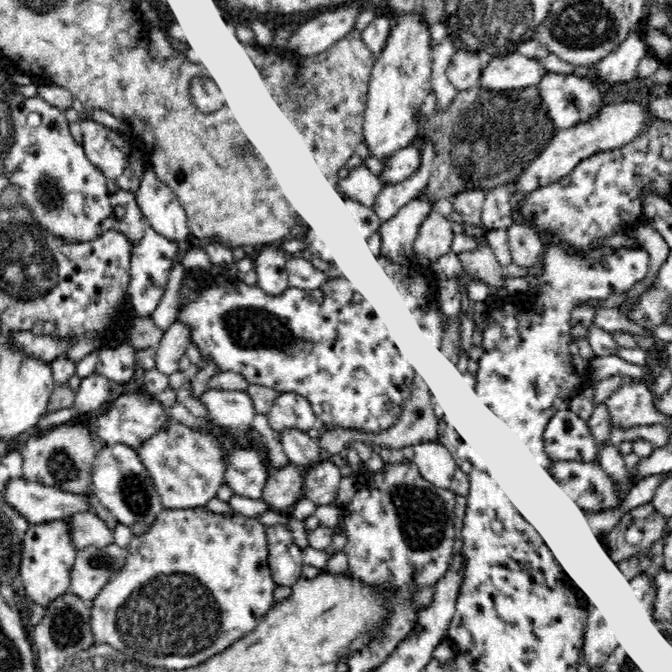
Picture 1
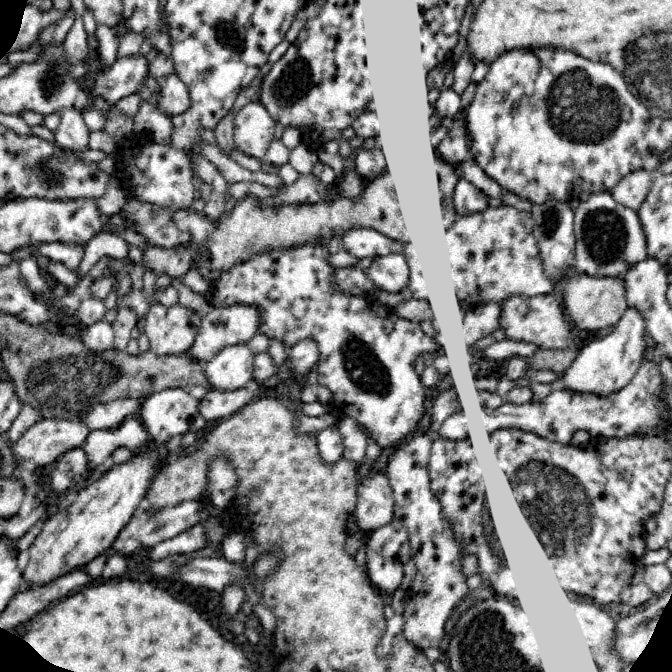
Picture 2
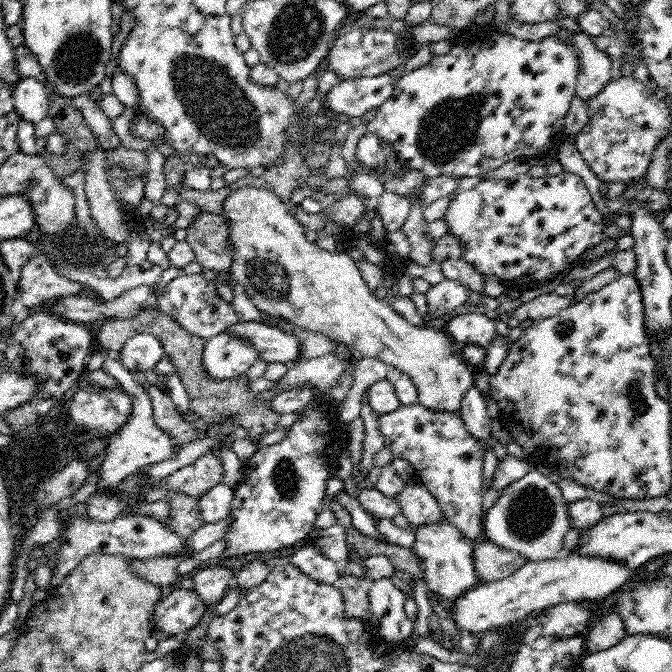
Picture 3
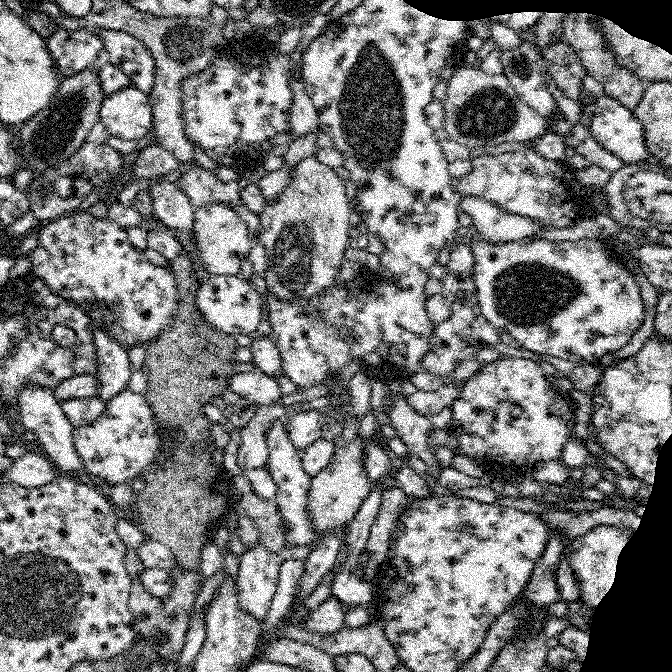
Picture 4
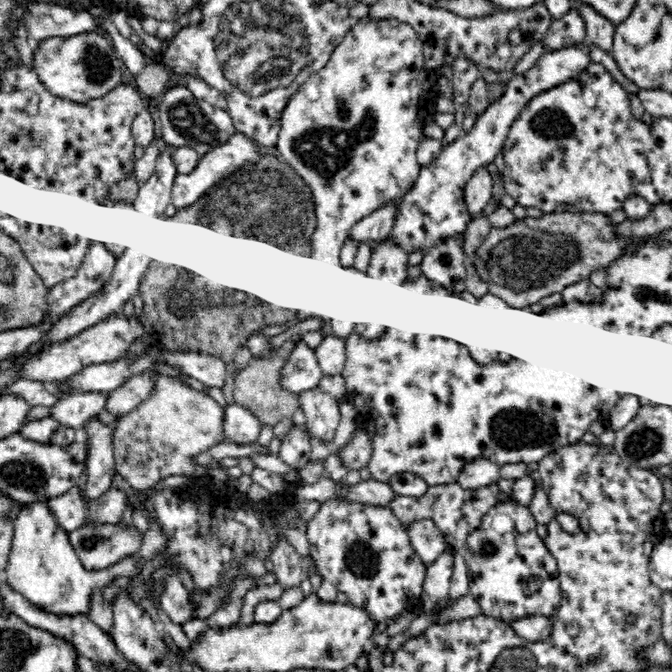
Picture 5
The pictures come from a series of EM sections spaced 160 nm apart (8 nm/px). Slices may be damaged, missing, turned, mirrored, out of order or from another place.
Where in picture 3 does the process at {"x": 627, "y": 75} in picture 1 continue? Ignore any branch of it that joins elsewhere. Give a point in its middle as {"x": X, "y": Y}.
{"x": 0, "y": 218}

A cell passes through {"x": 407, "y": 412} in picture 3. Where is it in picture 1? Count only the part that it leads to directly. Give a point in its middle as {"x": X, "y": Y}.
{"x": 188, "y": 463}

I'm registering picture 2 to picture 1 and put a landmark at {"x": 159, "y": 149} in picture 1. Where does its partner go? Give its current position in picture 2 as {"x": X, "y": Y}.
{"x": 340, "y": 541}

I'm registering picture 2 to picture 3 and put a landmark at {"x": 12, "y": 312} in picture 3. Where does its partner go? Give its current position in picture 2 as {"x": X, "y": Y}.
{"x": 43, "y": 467}

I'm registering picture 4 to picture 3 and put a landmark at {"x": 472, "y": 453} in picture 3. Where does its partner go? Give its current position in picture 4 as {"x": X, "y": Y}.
{"x": 321, "y": 542}

